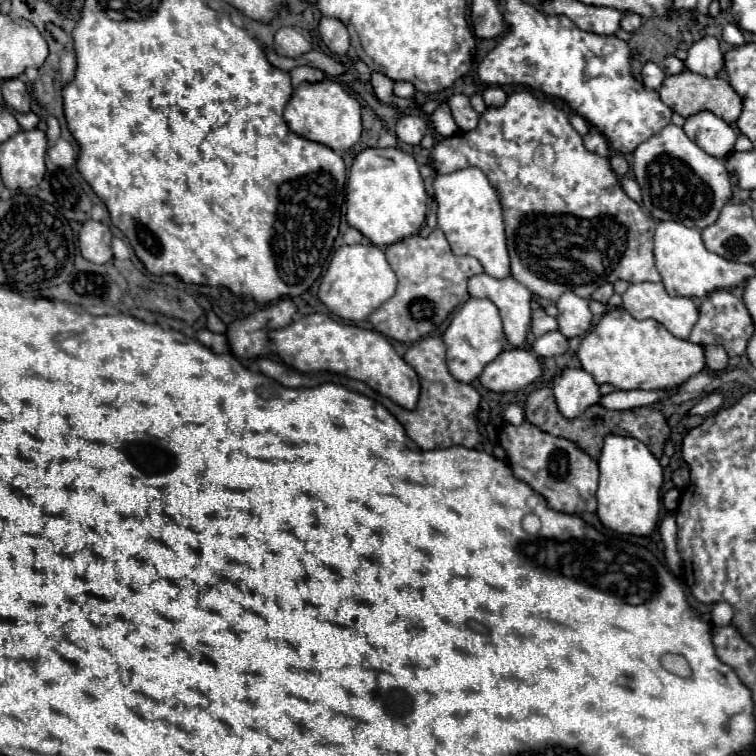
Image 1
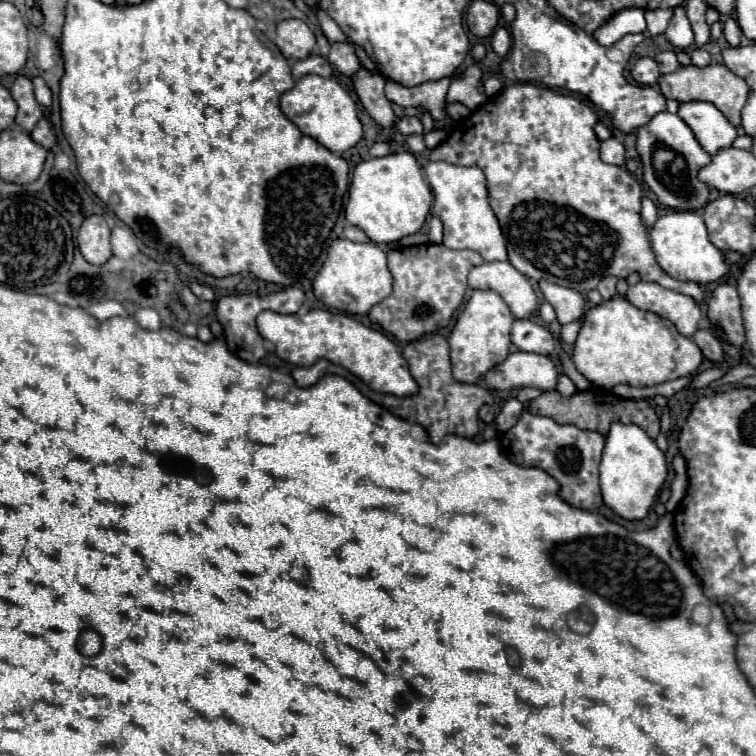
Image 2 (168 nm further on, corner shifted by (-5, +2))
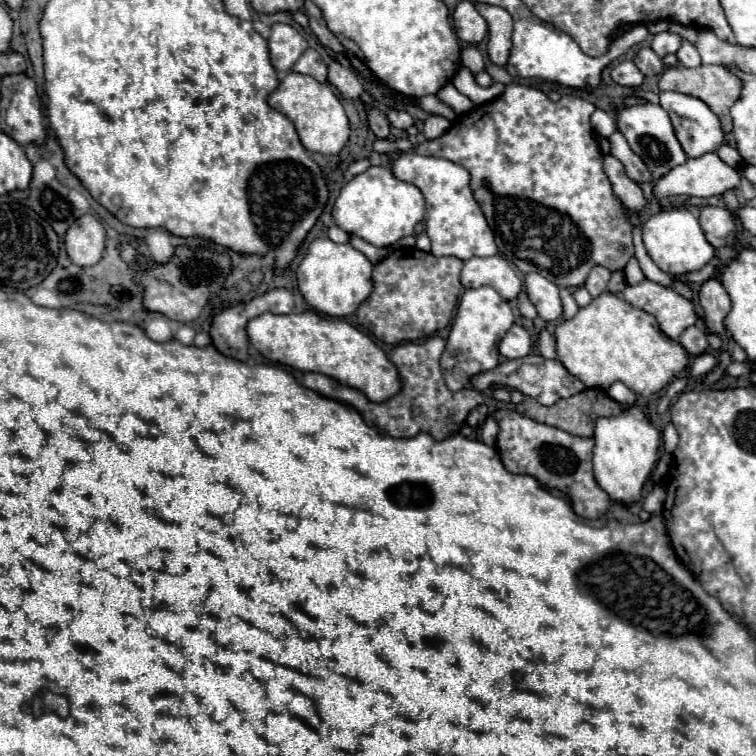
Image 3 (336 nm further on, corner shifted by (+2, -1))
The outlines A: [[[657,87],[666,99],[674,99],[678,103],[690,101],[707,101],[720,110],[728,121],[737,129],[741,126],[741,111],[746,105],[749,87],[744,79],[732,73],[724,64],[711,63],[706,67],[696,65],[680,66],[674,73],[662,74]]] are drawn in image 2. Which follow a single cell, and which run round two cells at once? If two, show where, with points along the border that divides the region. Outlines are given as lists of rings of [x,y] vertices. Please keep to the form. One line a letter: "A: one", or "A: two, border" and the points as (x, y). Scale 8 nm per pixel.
A: one

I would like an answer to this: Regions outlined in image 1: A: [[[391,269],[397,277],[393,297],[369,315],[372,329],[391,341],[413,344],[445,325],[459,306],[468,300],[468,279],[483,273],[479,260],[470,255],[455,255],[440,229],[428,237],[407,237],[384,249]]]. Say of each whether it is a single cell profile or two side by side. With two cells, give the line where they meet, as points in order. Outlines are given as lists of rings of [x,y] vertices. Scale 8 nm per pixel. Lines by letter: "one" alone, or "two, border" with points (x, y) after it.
A: one

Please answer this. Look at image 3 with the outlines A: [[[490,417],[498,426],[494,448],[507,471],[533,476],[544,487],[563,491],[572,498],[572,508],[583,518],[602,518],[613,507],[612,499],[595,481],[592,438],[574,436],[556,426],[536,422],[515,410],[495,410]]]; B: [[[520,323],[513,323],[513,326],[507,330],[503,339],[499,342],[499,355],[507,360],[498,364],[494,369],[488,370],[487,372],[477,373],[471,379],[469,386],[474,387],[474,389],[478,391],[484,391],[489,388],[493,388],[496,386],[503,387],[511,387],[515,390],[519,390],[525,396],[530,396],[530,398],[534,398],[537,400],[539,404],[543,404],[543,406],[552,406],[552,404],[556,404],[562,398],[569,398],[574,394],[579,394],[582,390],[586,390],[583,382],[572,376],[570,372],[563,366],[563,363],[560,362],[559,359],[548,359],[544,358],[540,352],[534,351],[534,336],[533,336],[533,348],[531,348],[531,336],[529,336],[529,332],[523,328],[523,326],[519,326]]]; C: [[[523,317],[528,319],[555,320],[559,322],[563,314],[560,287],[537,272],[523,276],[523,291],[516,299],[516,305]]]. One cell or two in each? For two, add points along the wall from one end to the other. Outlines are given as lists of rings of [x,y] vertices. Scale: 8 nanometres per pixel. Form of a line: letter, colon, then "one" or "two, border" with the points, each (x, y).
A: one
B: two, border (534, 351), (521, 357), (507, 360)
C: two, border (523, 289), (535, 308), (538, 317)

